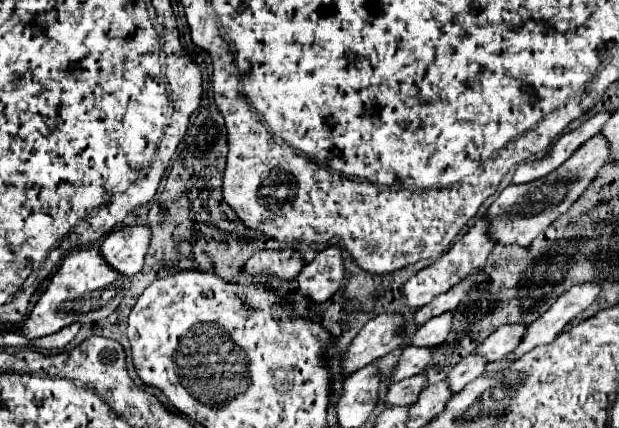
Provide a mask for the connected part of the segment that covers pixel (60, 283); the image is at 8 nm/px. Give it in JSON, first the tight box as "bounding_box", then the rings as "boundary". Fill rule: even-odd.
{"bounding_box":[22,248,130,338],"boundary":[[[74,248],[66,254],[62,266],[52,276],[46,292],[36,302],[34,310],[22,326],[22,334],[26,334],[28,338],[40,338],[54,334],[74,322],[88,324],[104,320],[116,312],[128,288],[130,276],[120,276],[118,272],[112,272],[112,268],[104,264],[98,248]]]}

